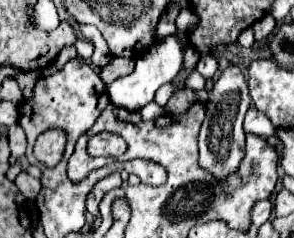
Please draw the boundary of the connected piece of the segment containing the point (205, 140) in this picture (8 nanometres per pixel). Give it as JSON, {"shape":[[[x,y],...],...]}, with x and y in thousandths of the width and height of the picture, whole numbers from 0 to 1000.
{"shape":[[[776,273],[776,290],[755,298],[748,332],[728,349],[721,382],[707,391],[701,433],[701,500],[680,542],[680,702],[728,727],[735,744],[782,735],[810,710],[823,660],[830,660],[830,542],[823,508],[850,450],[850,399],[837,332],[803,273]]]}

